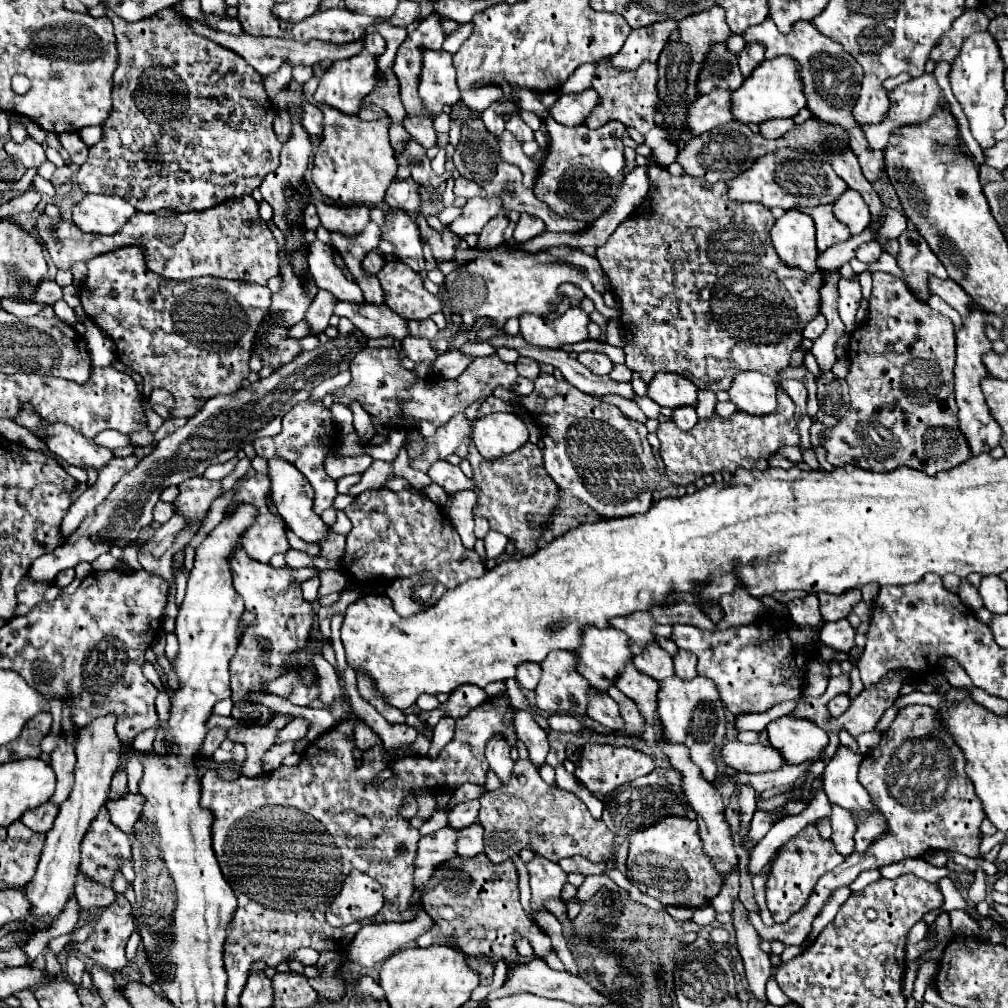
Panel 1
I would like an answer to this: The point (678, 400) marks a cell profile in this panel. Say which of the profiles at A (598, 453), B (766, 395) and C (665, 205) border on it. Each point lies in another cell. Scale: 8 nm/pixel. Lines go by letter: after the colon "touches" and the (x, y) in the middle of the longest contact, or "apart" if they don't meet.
A: apart
B: apart
C: touches (675, 373)

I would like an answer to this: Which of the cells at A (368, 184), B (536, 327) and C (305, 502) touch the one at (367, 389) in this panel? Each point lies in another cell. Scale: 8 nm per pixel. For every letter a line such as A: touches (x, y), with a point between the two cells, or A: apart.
A: apart
B: apart
C: apart

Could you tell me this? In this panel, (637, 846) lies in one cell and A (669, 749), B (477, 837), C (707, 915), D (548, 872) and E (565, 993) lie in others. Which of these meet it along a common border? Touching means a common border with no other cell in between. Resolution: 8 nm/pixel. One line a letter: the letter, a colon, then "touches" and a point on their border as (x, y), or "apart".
A: touches (705, 854)
B: apart
C: touches (701, 905)
D: apart
E: apart

